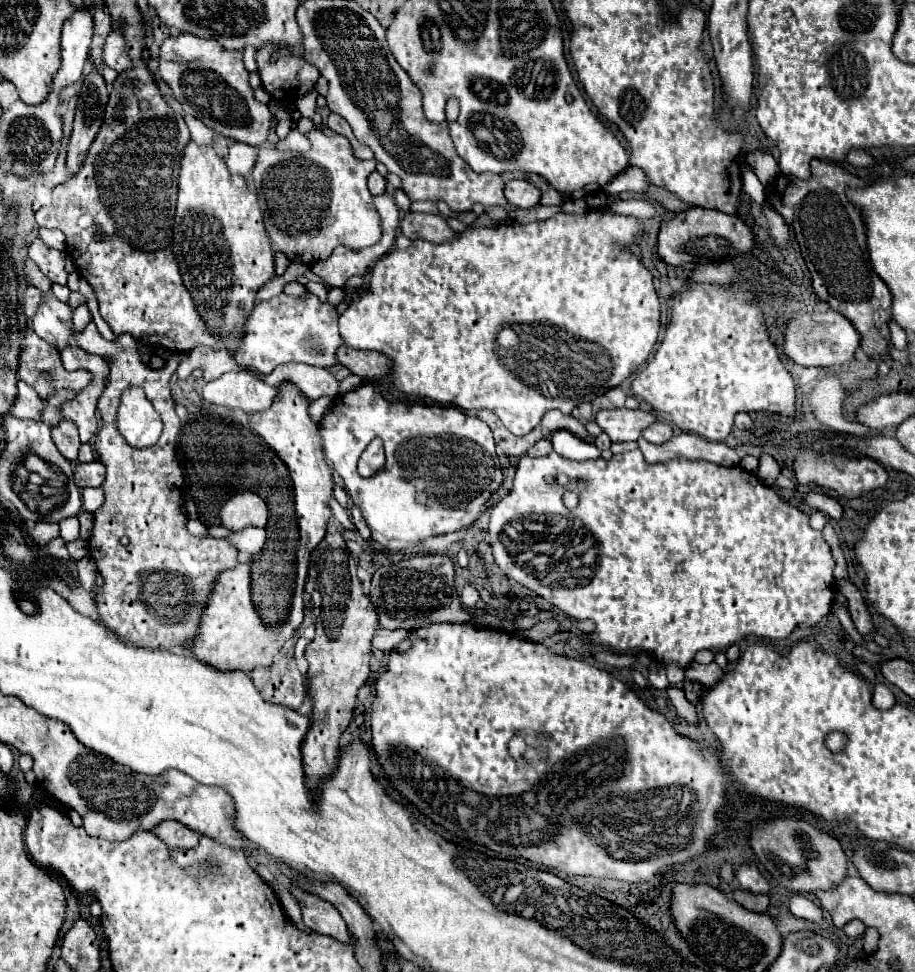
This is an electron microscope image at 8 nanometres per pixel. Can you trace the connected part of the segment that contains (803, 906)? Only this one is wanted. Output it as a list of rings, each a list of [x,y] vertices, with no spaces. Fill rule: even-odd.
[[[795,895],[789,902],[789,910],[794,916],[798,918],[806,918],[806,920],[812,920],[816,924],[824,924],[824,914],[820,910],[819,906],[816,906],[810,898],[803,895]]]

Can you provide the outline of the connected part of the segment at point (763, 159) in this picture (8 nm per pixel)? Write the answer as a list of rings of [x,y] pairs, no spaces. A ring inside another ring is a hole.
[[[748,152],[748,164],[752,166],[752,170],[756,172],[756,176],[760,178],[760,182],[764,186],[768,186],[774,176],[778,176],[780,168],[778,168],[778,162],[770,156],[770,154],[764,154],[764,152]]]

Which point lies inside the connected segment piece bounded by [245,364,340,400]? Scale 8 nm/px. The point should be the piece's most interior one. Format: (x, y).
(315, 382)

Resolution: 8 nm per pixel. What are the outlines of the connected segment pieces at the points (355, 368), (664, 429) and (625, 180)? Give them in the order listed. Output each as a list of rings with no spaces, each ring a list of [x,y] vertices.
[[[340,346],[336,352],[336,358],[352,374],[362,378],[382,378],[390,372],[390,360],[378,352],[366,352],[366,350]]]
[[[654,422],[646,430],[642,430],[642,436],[652,444],[664,444],[666,440],[670,440],[674,436],[674,430],[666,422]]]
[[[626,168],[622,174],[618,174],[608,186],[606,190],[612,194],[620,194],[620,192],[634,192],[634,194],[644,194],[650,188],[650,180],[646,178],[646,172],[642,172],[640,168]]]

